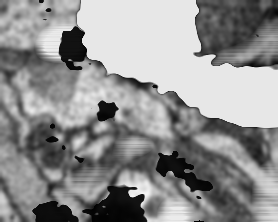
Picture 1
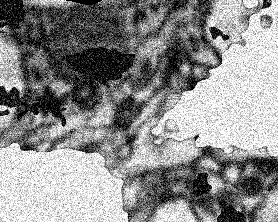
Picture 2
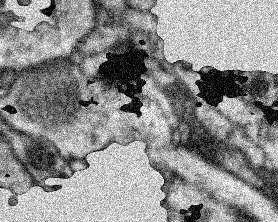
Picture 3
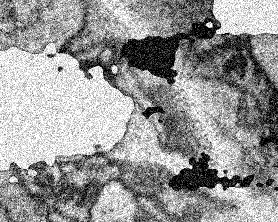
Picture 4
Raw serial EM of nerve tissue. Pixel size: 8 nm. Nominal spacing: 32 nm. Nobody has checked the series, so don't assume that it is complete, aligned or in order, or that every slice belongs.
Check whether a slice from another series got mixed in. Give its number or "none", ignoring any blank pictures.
none

